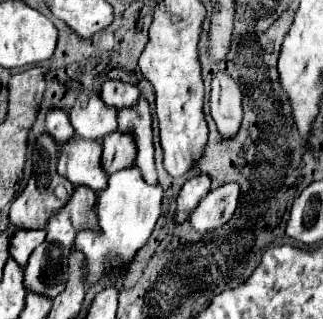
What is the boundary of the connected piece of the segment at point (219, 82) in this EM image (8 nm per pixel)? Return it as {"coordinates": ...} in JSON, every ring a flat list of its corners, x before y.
{"coordinates":[[217,75,211,89,211,117,217,125,219,135,229,141,239,133,243,111,241,111,241,91,239,85,227,75]]}

